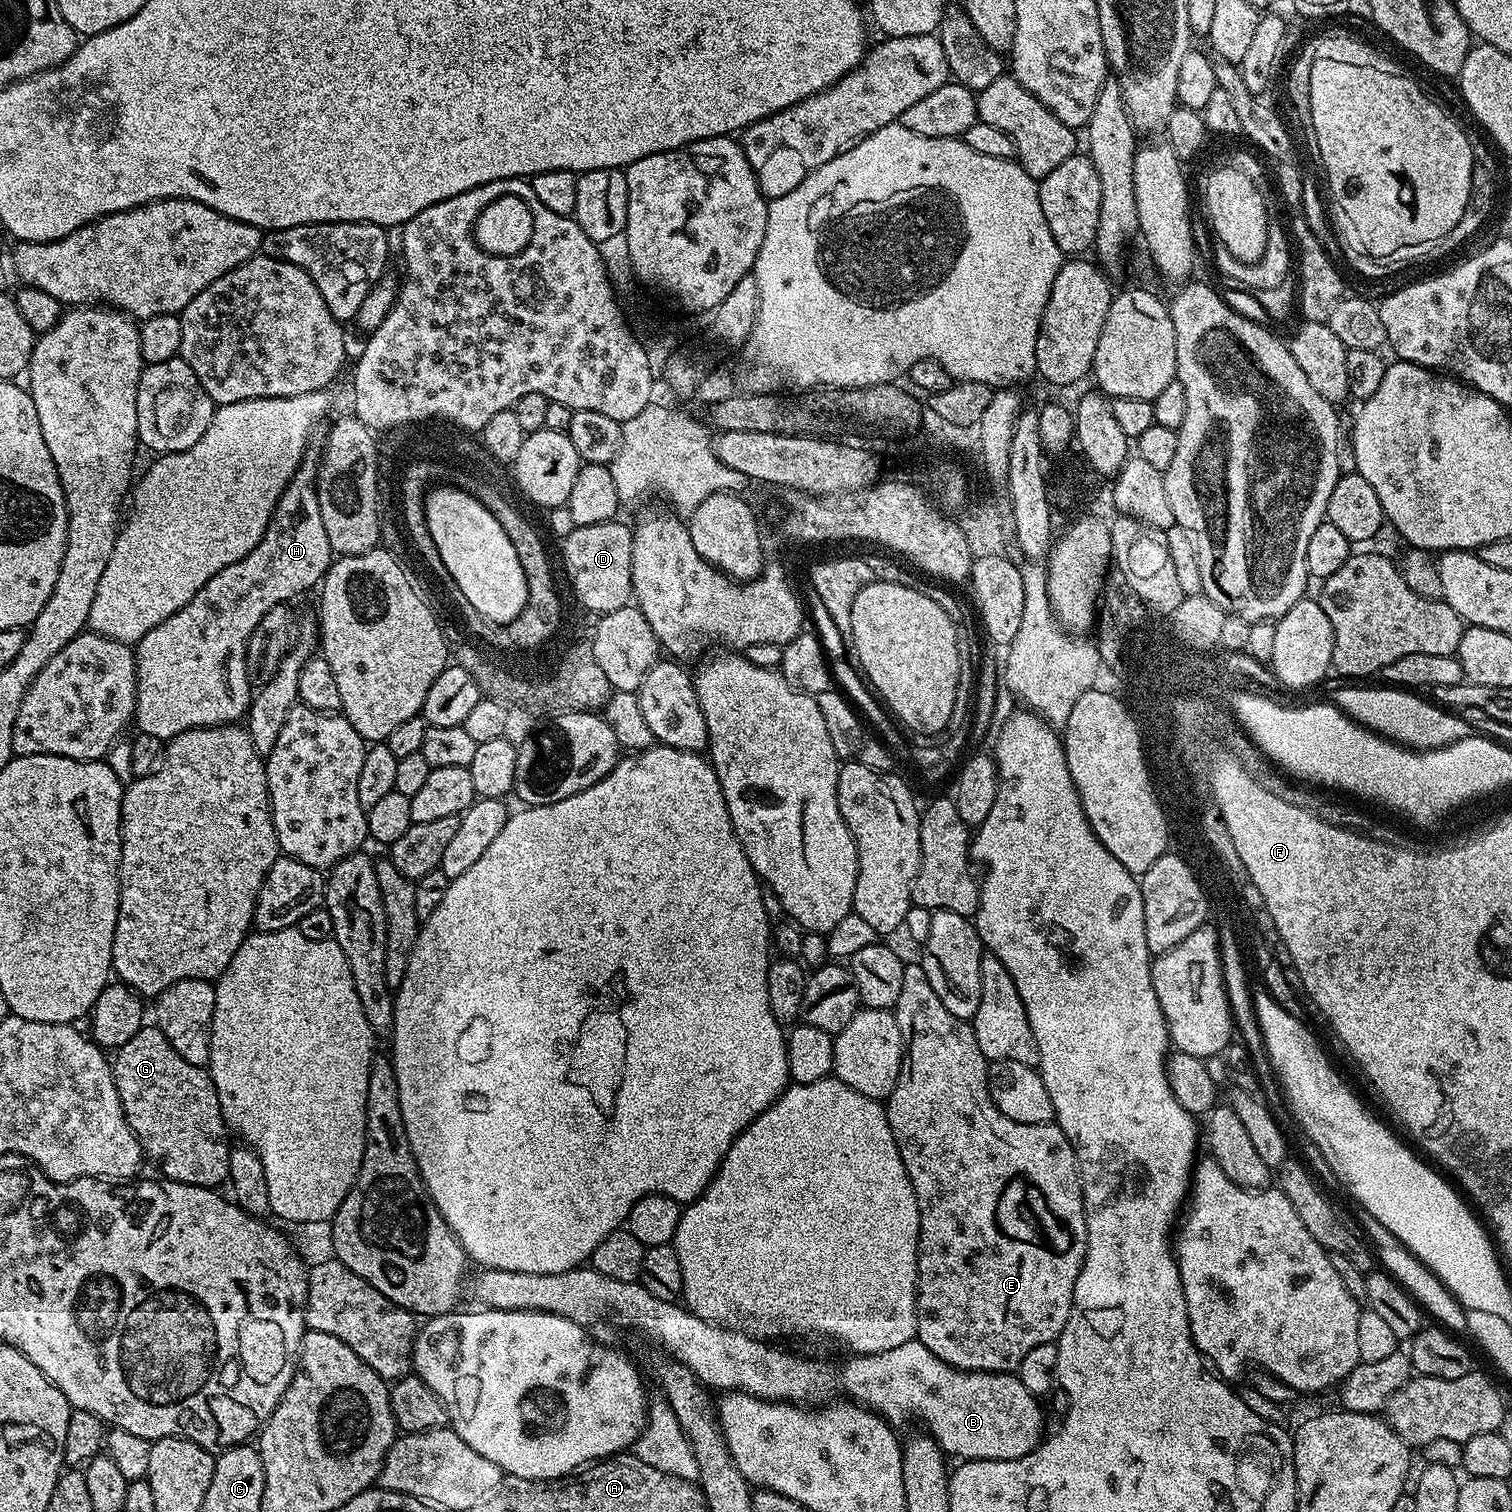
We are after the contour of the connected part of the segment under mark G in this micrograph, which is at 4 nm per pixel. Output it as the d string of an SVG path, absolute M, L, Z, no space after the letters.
M145 1026L122 1047L115 1049L111 1061L112 1077L118 1086L118 1098L126 1114L126 1122L140 1143L140 1151L160 1167L161 1177L215 1189L228 1179L229 1129L212 1085L212 1077L203 1067L191 1065L174 1050L156 1026Z

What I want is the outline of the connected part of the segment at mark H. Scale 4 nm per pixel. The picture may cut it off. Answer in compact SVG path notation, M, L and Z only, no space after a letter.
M309 446L304 451L304 457L300 459L295 474L290 478L286 490L282 490L282 494L278 498L276 508L272 511L272 517L264 531L264 537L258 542L258 546L254 546L254 550L250 550L250 554L246 554L246 558L234 562L234 566L226 566L226 570L218 570L218 574L214 574L214 578L210 578L210 582L206 582L206 586L202 586L202 590L198 590L198 594L194 594L194 598L190 598L190 602L186 602L186 606L182 606L182 610L170 614L170 618L166 618L166 622L154 626L154 630L150 630L150 634L146 634L135 644L136 715L134 724L135 727L138 726L137 729L140 732L154 734L154 738L167 742L191 728L213 728L215 724L235 724L245 719L254 695L253 686L246 678L246 646L250 642L250 634L254 634L254 626L258 626L258 622L262 622L262 614L266 614L266 610L270 610L270 606L295 601L295 596L302 595L307 588L315 589L323 581L324 575L328 572L334 559L330 538L326 538L326 526L322 526L322 510L318 506L318 494L316 493L316 470L320 466L321 455L321 449L316 446Z

